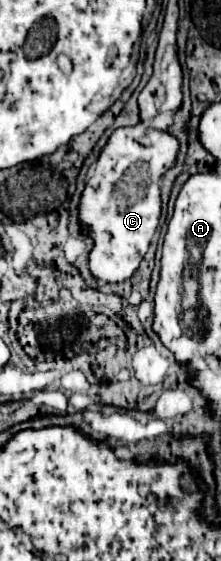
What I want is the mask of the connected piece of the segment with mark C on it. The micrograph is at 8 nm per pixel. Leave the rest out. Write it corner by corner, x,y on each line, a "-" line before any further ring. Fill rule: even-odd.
116,129
106,147
100,153
100,159
96,163
94,175
86,181
86,189
80,199
80,223
88,229
88,233
94,237
94,249
90,253
90,271
98,281
108,281
108,283
122,283
132,277
132,273
138,269
142,257
148,251
148,245
160,225
160,215
162,215
162,199
160,199
160,179
162,175
176,165
180,143
174,135
168,131
158,131
158,129
-
146,163
146,173
144,177
136,175
136,181
132,183
142,189
120,189
118,181
124,177
124,173
134,167

